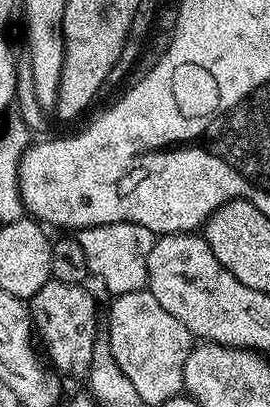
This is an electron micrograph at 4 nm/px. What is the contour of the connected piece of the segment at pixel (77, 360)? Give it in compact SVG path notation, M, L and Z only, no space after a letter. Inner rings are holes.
M47 282L29 300L29 313L34 329L43 333L51 354L55 357L54 369L60 375L82 379L91 362L91 349L95 346L95 298L86 285Z

